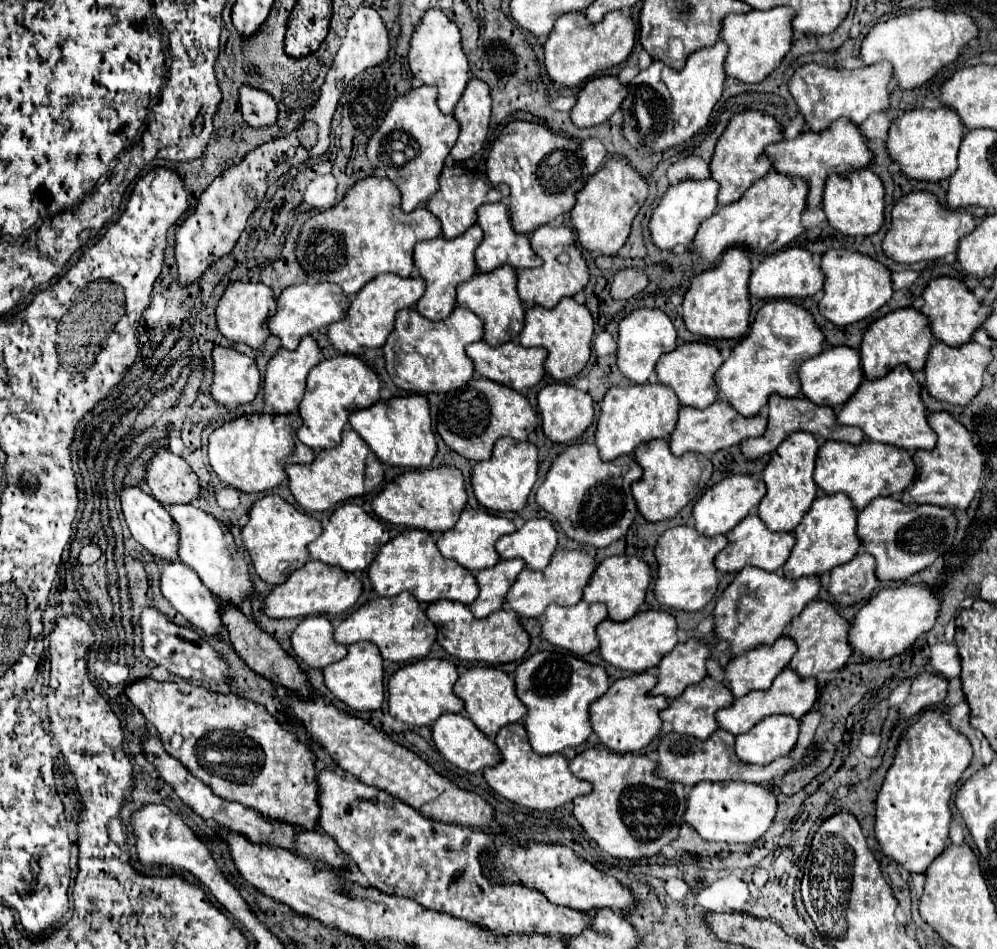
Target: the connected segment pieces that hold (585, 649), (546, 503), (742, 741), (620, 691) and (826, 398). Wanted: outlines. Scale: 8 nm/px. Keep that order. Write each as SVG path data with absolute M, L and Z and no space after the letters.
M578 602L576 606L558 606L550 604L544 612L544 622L542 622L542 636L564 650L570 650L574 656L586 656L592 650L598 648L598 638L596 638L596 624L606 620L606 606L604 604L588 604L588 602Z
M572 444L552 462L544 484L536 492L536 502L556 518L570 540L594 548L606 548L626 534L638 512L630 486L640 476L642 470L632 456L602 462L594 444Z
M768 716L746 734L736 736L736 756L746 764L766 766L786 756L798 738L798 720L792 716Z
M648 672L632 674L626 678L614 680L608 692L590 706L590 724L604 748L614 752L638 752L644 746L648 746L652 738L658 736L660 724L662 724L658 712L668 706L668 700L666 696L652 696L650 690L654 686L656 686L654 674L648 674Z
M838 346L838 348L828 348L824 352L820 352L814 358L808 358L800 370L798 370L798 378L802 384L802 394L806 396L806 400L810 400L812 404L822 404L822 406L842 406L860 386L860 382L864 380L862 376L862 366L860 366L860 356L856 350L848 348L848 346Z

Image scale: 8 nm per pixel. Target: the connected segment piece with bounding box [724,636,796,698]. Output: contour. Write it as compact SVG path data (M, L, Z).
M788 636L778 638L772 646L752 648L730 660L724 686L734 694L734 698L742 698L752 690L768 690L772 680L788 666L794 652L796 644Z

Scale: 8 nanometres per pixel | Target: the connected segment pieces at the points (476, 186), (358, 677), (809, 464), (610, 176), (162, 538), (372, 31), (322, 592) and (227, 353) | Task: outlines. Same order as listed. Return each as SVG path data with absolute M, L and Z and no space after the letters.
M442 168L440 174L440 188L430 200L426 202L426 208L442 222L442 236L444 238L456 238L462 232L466 232L476 222L476 208L486 202L502 202L506 198L506 188L492 186L484 178L464 172L460 168Z
M356 642L348 646L348 656L322 670L326 688L352 710L378 710L384 700L384 670L382 656L372 642Z
M794 432L790 438L786 438L778 446L770 462L766 464L762 472L766 494L758 504L758 516L766 524L766 528L770 528L772 532L792 532L802 520L802 516L810 510L810 504L818 492L812 480L816 452L818 452L816 436L810 436L806 432Z
M610 160L604 170L598 170L588 178L586 186L576 196L570 218L578 244L588 252L600 252L606 256L618 254L618 250L628 240L630 224L646 196L648 186L644 178L626 160Z
M138 486L122 488L120 490L120 504L126 518L126 524L132 532L132 536L154 556L164 560L178 560L178 526L172 520L172 516L164 510L164 506L150 494L146 494Z
M360 6L354 12L354 16L350 18L350 22L348 22L346 38L342 40L342 46L338 48L338 52L334 56L332 68L328 70L326 80L324 80L322 88L320 88L320 110L334 110L336 112L338 98L344 92L344 86L354 76L358 76L360 72L364 72L366 68L372 68L376 64L384 62L386 56L388 56L388 48L390 48L390 44L388 44L388 30L382 24L378 12L372 6Z
M310 560L306 566L294 570L284 584L276 586L266 596L264 614L270 618L306 618L312 614L342 614L356 604L360 592L362 582L356 574Z
M216 346L212 350L212 384L208 388L214 402L234 408L256 398L260 374L256 362L234 348Z

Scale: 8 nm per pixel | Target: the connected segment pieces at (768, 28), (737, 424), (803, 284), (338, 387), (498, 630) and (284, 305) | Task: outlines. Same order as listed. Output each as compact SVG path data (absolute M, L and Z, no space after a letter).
M776 6L772 10L750 10L748 14L730 14L722 20L720 38L728 44L724 70L738 82L758 84L762 82L784 58L792 44L792 20L794 12L788 6Z
M716 400L712 406L698 410L698 408L690 408L684 406L680 408L680 418L678 424L670 436L670 452L674 456L682 456L686 452L696 452L702 456L712 456L718 450L730 448L734 444L740 444L746 438L758 438L762 436L762 432L766 430L766 418L762 414L752 416L752 418L744 418L740 416L734 408L730 408L730 404L726 400Z
M786 248L776 254L766 256L758 268L752 270L748 290L750 296L760 298L760 300L800 300L800 298L810 298L816 292L822 290L824 284L824 274L818 264L812 262L812 254L802 248Z
M334 356L316 364L308 374L306 394L300 402L302 428L298 430L298 438L312 450L332 448L340 442L340 434L344 424L348 422L348 414L354 410L368 408L380 400L380 382L372 368L368 368L356 356Z
M436 600L426 608L426 616L432 622L440 622L438 628L438 644L450 654L460 660L476 660L476 662L488 662L488 664L506 664L520 660L524 652L530 646L530 638L524 632L524 628L518 622L518 616L510 610L498 610L492 612L488 618L474 618L470 608L452 602L452 600Z
M326 282L326 284L290 286L276 300L276 314L268 320L268 330L280 338L282 348L294 350L306 334L342 320L346 316L348 306L350 306L350 298L344 296L344 292L342 292L342 288L338 288L338 284Z

